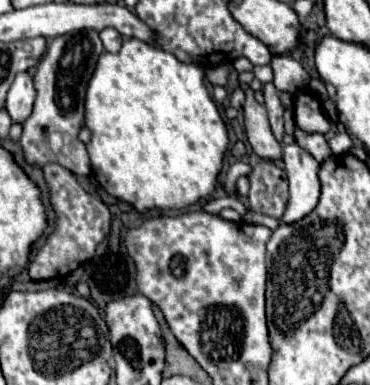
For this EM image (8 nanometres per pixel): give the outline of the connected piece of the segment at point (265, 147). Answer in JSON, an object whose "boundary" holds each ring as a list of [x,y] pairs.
{"boundary":[[[239,84],[239,88],[245,92],[245,104],[243,104],[245,132],[253,152],[265,160],[281,158],[281,144],[273,138],[265,106],[255,100],[249,84]]]}

